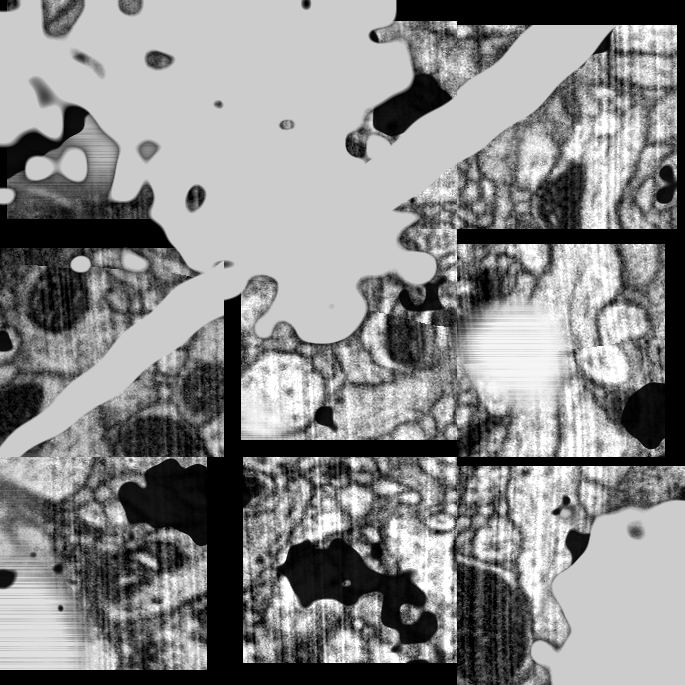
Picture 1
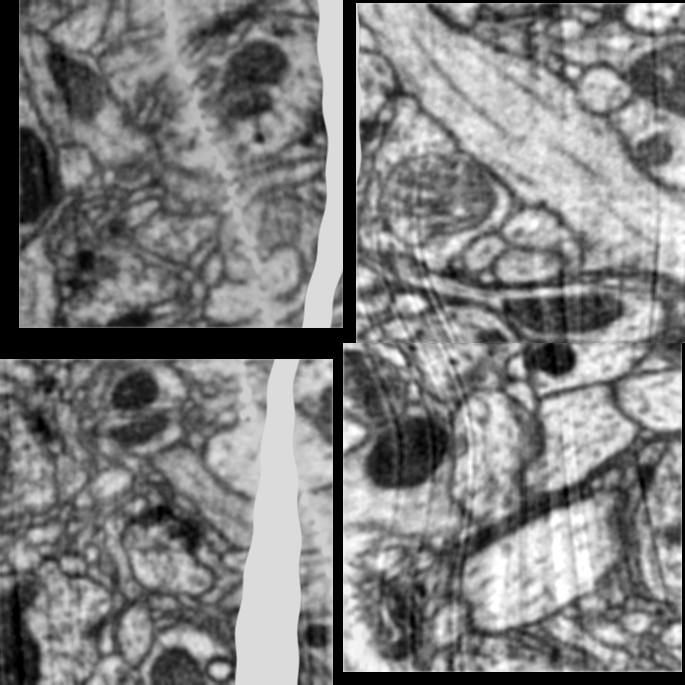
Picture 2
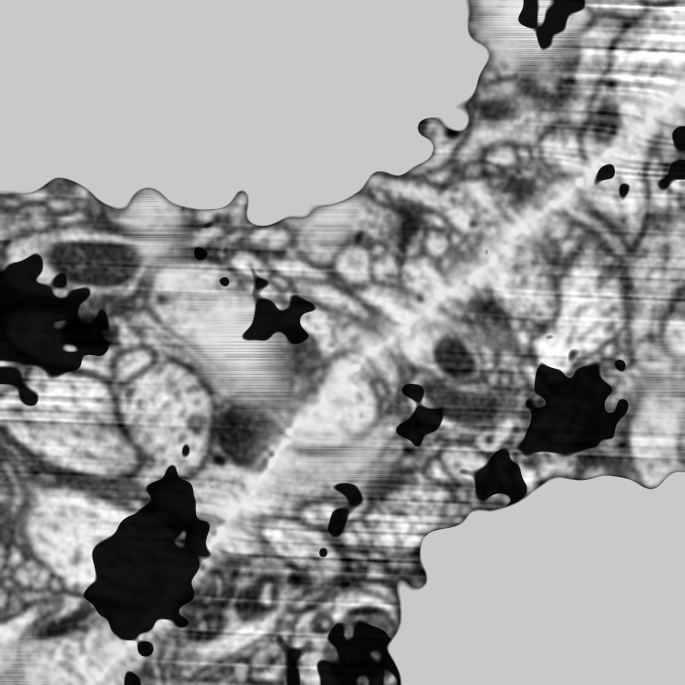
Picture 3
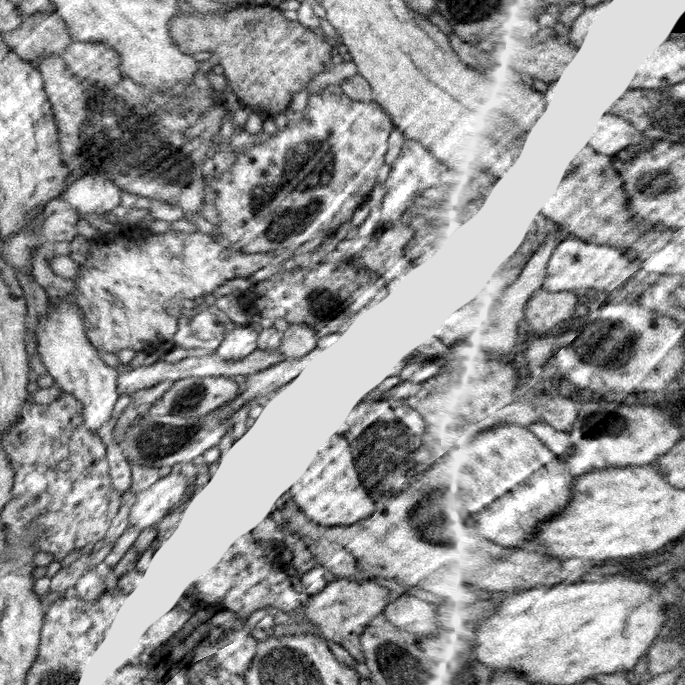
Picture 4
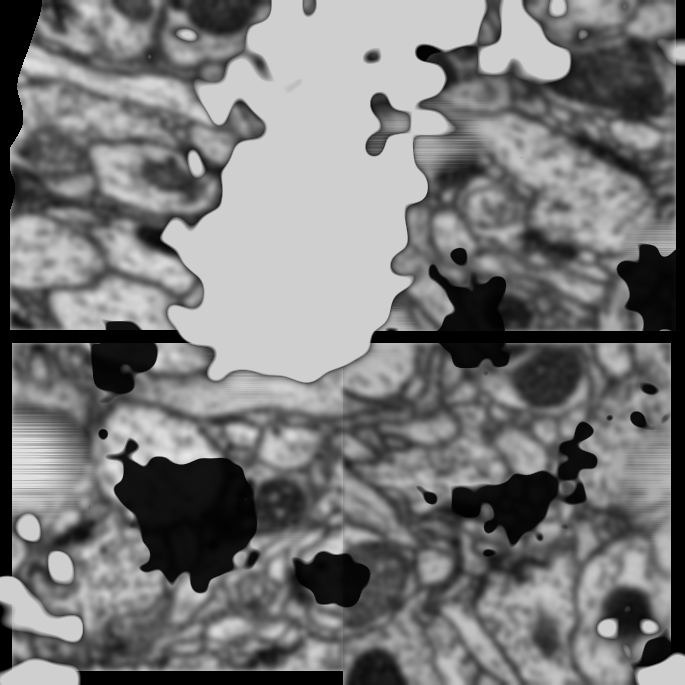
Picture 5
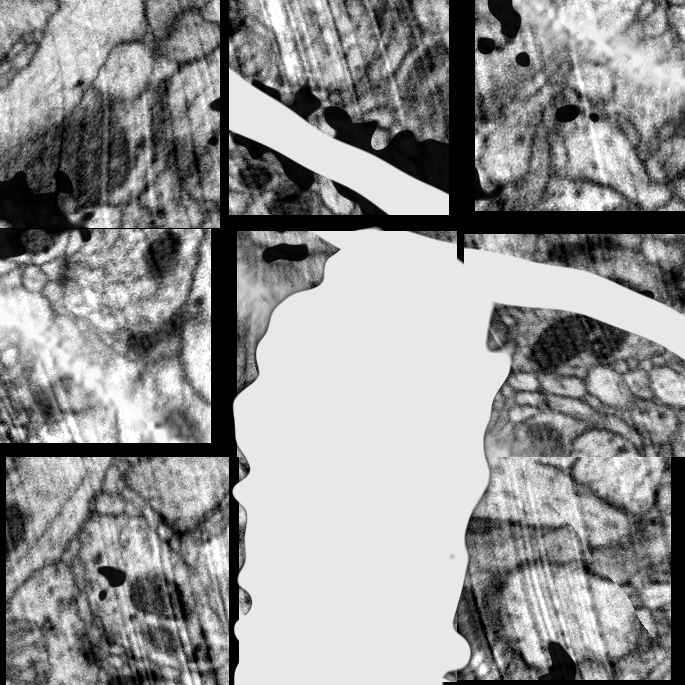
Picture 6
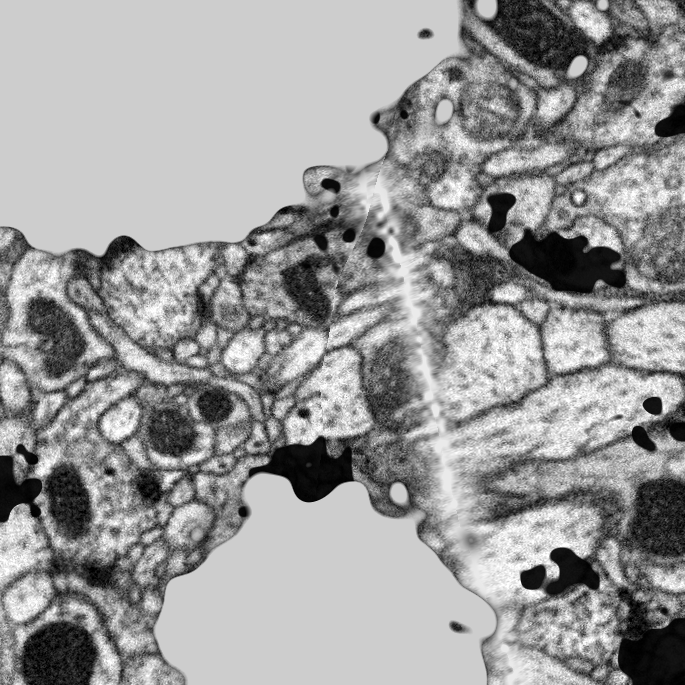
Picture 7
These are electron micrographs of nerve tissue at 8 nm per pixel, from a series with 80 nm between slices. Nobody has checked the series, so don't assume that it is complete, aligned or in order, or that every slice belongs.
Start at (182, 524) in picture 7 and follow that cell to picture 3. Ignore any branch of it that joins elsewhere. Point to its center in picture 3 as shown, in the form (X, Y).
(461, 461)

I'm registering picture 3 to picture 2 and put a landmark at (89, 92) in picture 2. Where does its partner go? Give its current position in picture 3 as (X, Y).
(543, 69)

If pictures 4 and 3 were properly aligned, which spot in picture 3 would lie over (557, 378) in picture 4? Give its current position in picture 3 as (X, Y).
(140, 300)

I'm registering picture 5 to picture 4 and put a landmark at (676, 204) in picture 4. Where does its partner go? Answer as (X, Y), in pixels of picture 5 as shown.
(96, 5)

